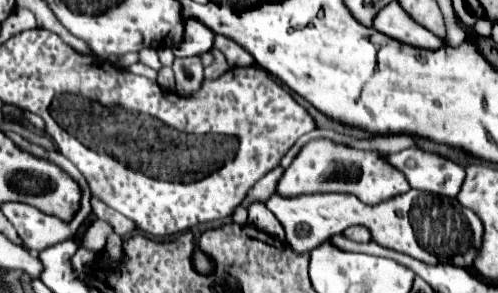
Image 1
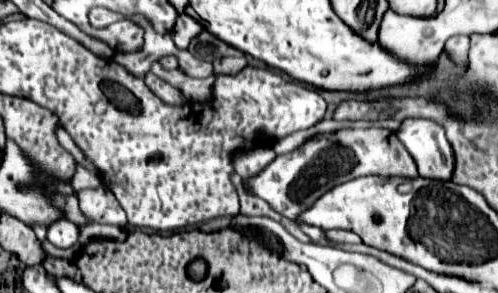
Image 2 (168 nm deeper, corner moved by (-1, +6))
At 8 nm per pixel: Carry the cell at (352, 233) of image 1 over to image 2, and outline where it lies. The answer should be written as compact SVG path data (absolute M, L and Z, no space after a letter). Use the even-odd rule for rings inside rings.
M330 230L326 234L334 242L360 242L360 238L354 232L350 232L350 230Z

